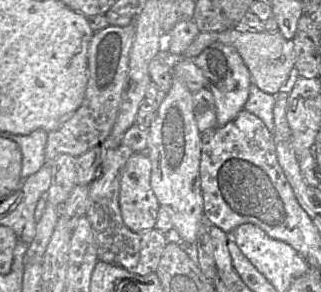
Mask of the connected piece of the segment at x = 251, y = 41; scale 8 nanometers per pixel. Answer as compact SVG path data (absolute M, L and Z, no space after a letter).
M230 28L223 32L200 32L183 57L193 59L214 42L221 42L236 49L250 72L252 83L265 93L277 95L296 72L293 41L286 39L279 31L269 33Z

